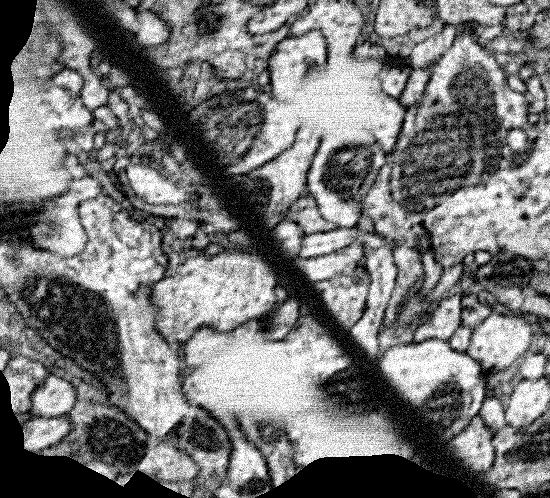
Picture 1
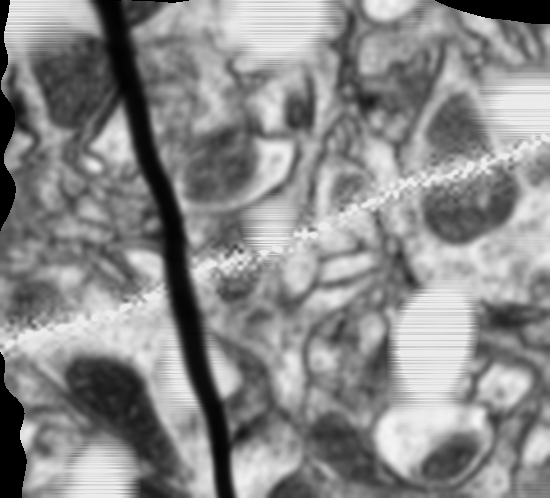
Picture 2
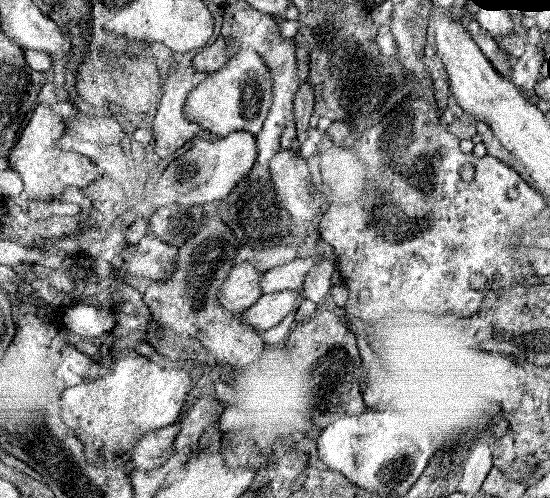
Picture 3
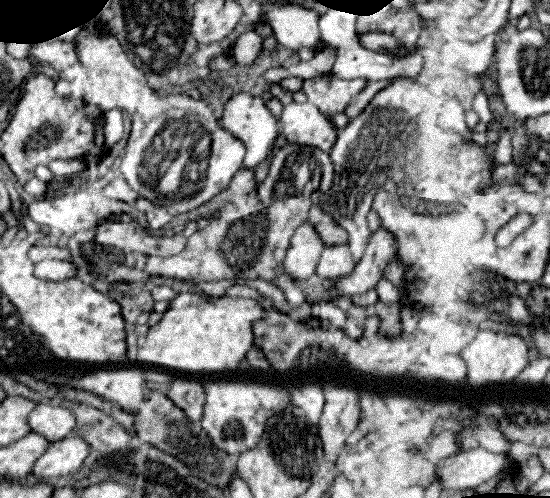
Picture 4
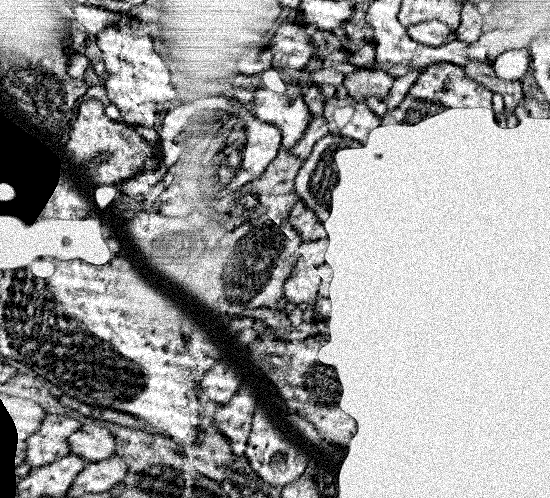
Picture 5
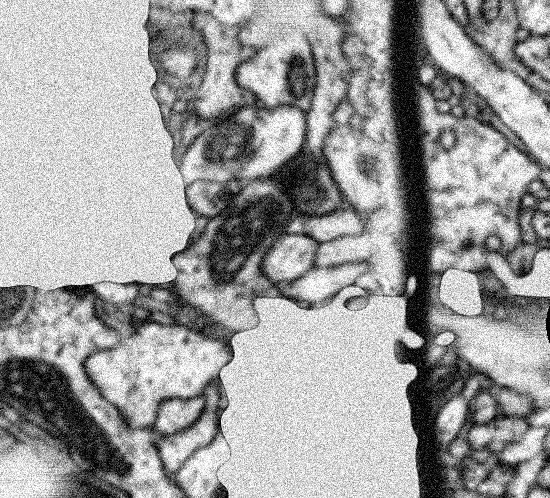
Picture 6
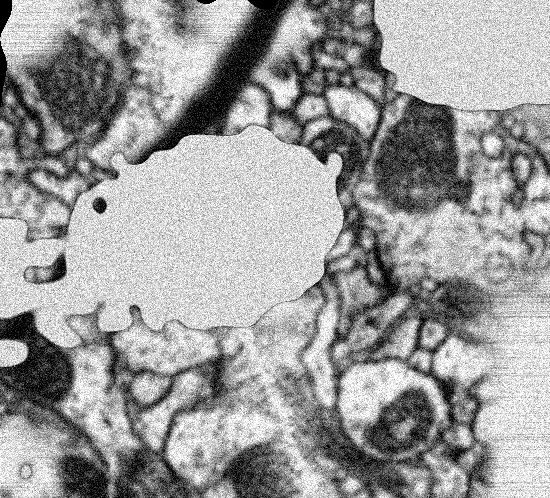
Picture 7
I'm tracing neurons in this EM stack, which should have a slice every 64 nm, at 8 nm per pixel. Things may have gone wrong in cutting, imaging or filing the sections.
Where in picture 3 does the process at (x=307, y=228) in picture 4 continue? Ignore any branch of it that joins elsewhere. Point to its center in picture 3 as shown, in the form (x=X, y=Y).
(x=242, y=289)

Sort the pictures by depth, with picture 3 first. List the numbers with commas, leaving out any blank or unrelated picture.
3, 6, 2, 1, 7, 5, 4

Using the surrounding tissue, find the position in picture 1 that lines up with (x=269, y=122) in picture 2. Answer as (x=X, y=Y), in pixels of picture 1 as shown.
(x=280, y=83)

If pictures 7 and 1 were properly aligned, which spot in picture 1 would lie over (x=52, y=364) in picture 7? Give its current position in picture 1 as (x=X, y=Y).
(x=100, y=318)

